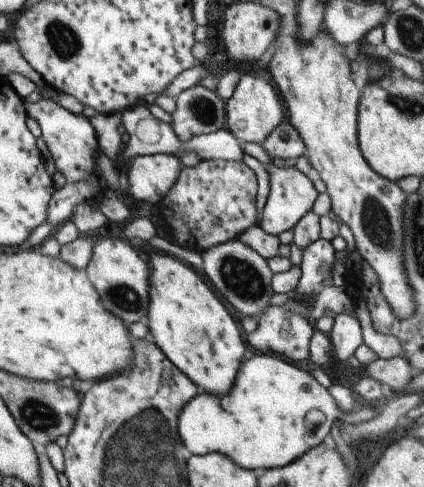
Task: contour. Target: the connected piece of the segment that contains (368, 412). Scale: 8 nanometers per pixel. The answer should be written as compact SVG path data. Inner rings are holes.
M261 353L254 355L242 363L238 371L237 382L230 389L228 395L218 397L200 391L196 398L182 409L178 419L178 433L181 435L182 443L193 453L203 456L209 453L222 453L234 460L234 463L246 469L263 469L284 467L300 459L306 451L318 447L322 439L330 433L332 425L340 420L350 425L369 421L378 415L378 409L364 407L357 412L343 412L338 407L336 399L324 385L316 381L316 377L308 370L298 369L294 362L282 361L276 354ZM310 413L323 413L327 417L318 415L318 421L312 431L308 429L308 417Z

